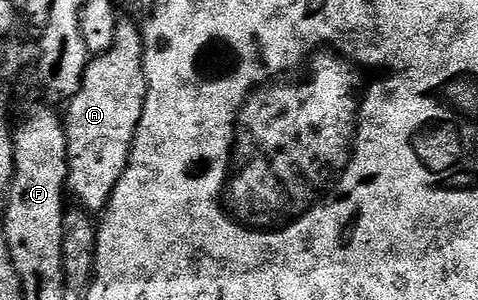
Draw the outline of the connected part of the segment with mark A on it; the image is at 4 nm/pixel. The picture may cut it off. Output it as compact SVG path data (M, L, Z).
M121 19L116 25L116 34L114 36L114 46L108 52L101 52L93 55L88 61L84 77L80 83L80 88L67 101L68 116L63 117L64 133L68 139L68 183L66 185L67 191L70 193L77 205L83 207L84 211L89 214L100 214L105 211L112 197L114 186L118 186L118 182L122 178L122 174L128 165L128 159L132 157L132 143L136 137L136 131L140 128L140 119L144 113L144 100L148 97L148 83L146 82L146 70L144 69L144 34L139 23L131 24L130 21Z

